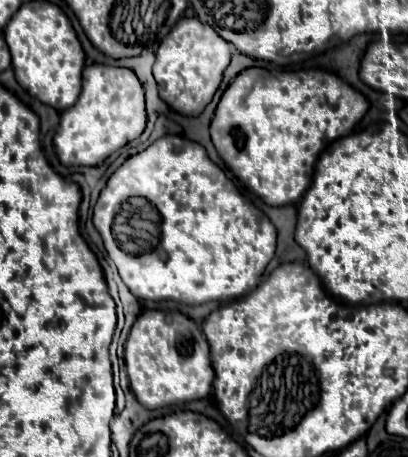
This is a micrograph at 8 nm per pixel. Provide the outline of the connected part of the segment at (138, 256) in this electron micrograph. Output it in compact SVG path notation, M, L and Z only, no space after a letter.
M165 136L147 150L127 158L101 190L93 210L93 224L103 236L105 250L115 262L121 280L137 298L175 300L191 306L211 300L233 300L253 292L275 254L277 238L271 220L235 192L223 170L209 160L205 148L181 136Z

